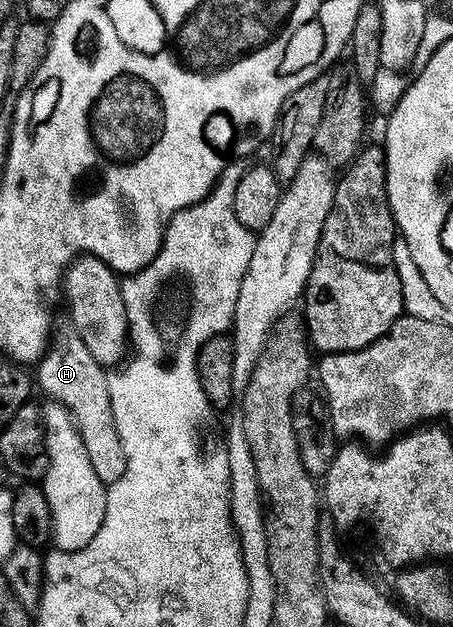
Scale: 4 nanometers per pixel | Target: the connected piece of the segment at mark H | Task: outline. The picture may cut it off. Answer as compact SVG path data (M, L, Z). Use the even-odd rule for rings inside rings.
M72 327L52 333L46 352L38 361L35 372L35 382L49 396L50 401L62 407L71 419L84 452L88 456L96 478L102 485L108 486L121 477L120 448L117 431L113 424L109 397L105 392L105 380L102 367L91 358L90 351L83 345Z

